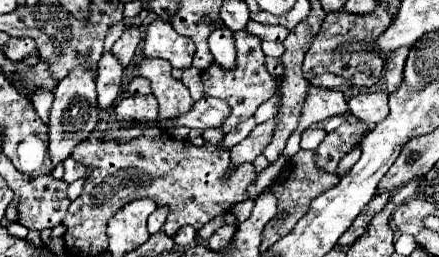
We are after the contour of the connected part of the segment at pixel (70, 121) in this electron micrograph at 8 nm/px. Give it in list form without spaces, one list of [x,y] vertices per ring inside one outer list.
[[[81,63],[79,67],[71,69],[65,79],[59,81],[57,91],[55,91],[55,101],[53,101],[53,111],[51,111],[51,123],[49,123],[49,153],[53,159],[53,165],[69,157],[81,141],[89,137],[89,133],[95,129],[99,121],[99,111],[95,105],[97,93],[95,93],[95,75],[87,63]]]

